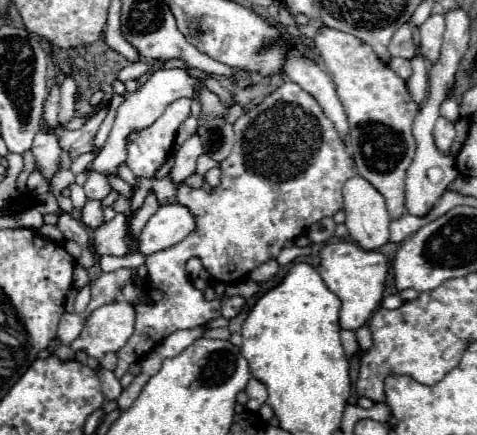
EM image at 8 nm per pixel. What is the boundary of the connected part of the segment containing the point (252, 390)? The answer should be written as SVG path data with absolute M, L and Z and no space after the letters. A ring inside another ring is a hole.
M250 378L248 386L246 386L246 394L248 394L248 404L246 408L256 412L264 402L266 402L266 386L262 382L258 382L256 378Z

